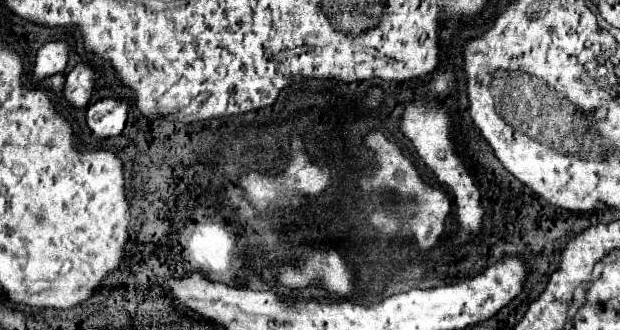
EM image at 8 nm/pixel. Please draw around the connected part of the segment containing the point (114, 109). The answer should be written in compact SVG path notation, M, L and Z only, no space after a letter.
M101 98L87 110L87 124L97 138L117 136L125 128L127 120L127 100L125 98Z

